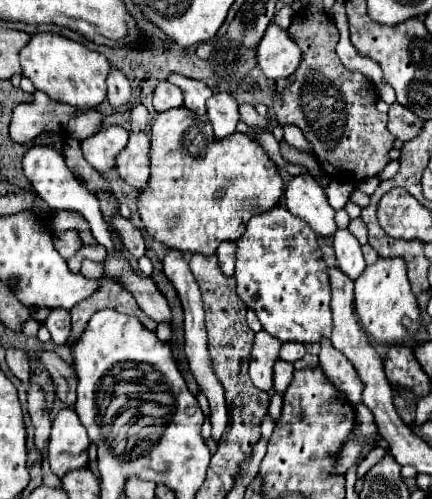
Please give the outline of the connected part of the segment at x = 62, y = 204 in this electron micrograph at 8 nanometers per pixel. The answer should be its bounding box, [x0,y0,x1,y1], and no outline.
[23,146,113,252]

